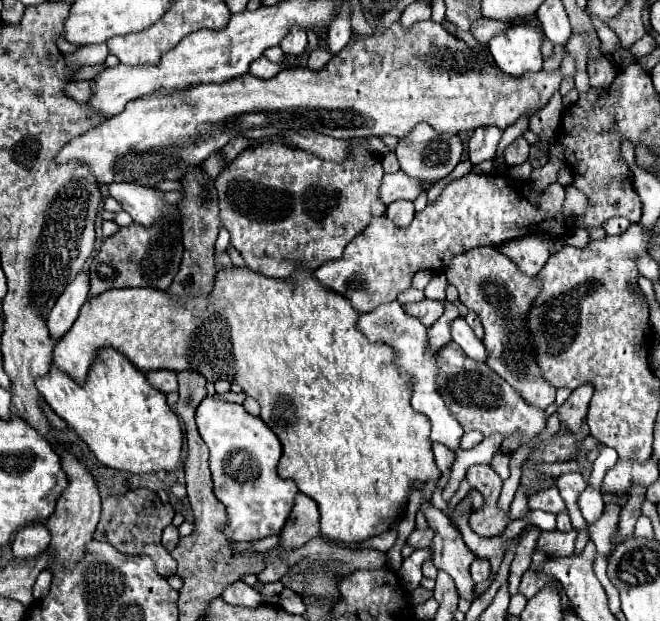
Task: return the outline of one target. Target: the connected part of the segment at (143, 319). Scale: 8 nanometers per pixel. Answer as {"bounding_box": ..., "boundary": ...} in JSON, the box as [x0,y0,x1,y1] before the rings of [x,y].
{"bounding_box":[52,267,440,543],"boundary":[[[234,267],[234,269],[222,269],[216,275],[214,291],[208,295],[208,299],[190,299],[190,303],[186,303],[186,307],[178,307],[178,303],[174,303],[174,299],[170,299],[170,295],[166,295],[166,291],[150,291],[146,287],[144,289],[110,289],[98,297],[90,297],[82,305],[74,327],[54,345],[52,363],[56,367],[60,367],[60,371],[70,375],[74,381],[78,381],[78,385],[82,385],[86,381],[88,369],[94,361],[94,355],[98,355],[98,351],[102,347],[112,347],[114,351],[118,351],[126,359],[130,359],[130,363],[136,365],[142,373],[160,371],[160,369],[178,373],[182,369],[192,369],[192,371],[202,371],[202,375],[208,381],[230,379],[232,383],[238,383],[248,397],[254,397],[260,403],[262,421],[278,435],[278,439],[282,443],[282,457],[276,467],[278,475],[282,475],[282,479],[292,479],[302,493],[306,493],[308,497],[312,497],[316,501],[318,511],[320,511],[320,533],[326,539],[342,541],[342,543],[368,541],[368,539],[388,531],[392,521],[400,519],[400,515],[408,503],[410,491],[422,483],[438,481],[440,469],[436,467],[434,455],[432,455],[430,421],[422,413],[416,413],[410,407],[410,385],[398,375],[398,367],[394,367],[394,359],[390,361],[390,347],[382,347],[382,343],[370,345],[370,341],[364,339],[364,335],[354,327],[354,319],[358,319],[358,313],[350,307],[350,301],[342,299],[342,295],[338,295],[334,291],[326,291],[326,287],[322,287],[318,283],[318,279],[314,279],[312,271],[298,269],[298,271],[294,271],[294,275],[290,279],[276,281],[270,277],[262,277],[250,269]]]}

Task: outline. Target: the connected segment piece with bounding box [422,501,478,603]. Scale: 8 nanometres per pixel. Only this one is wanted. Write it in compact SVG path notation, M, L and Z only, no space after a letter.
M430 501L422 505L422 511L426 515L428 527L436 531L436 539L430 545L432 563L436 565L436 569L446 571L454 579L458 595L472 603L478 597L474 593L474 581L470 577L470 563L476 559L476 555L464 545L462 535L454 531L450 517L446 517Z

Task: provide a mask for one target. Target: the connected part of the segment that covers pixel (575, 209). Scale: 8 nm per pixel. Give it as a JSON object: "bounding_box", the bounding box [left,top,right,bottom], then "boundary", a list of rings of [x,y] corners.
{"bounding_box":[564,185,588,217],"boundary":[[[574,185],[566,187],[566,203],[564,203],[564,211],[566,213],[574,213],[576,217],[580,217],[588,207],[588,201],[584,197],[584,193],[580,193]]]}

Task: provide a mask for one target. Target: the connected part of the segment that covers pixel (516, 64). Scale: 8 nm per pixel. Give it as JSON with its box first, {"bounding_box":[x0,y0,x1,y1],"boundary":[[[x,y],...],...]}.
{"bounding_box":[488,25,542,79],"boundary":[[[512,25],[506,33],[496,35],[488,49],[502,73],[520,79],[528,71],[542,69],[540,53],[542,33],[530,25]]]}

